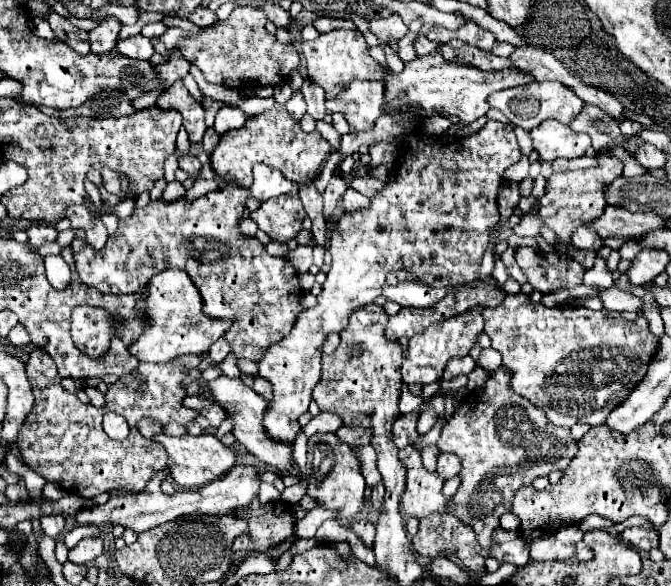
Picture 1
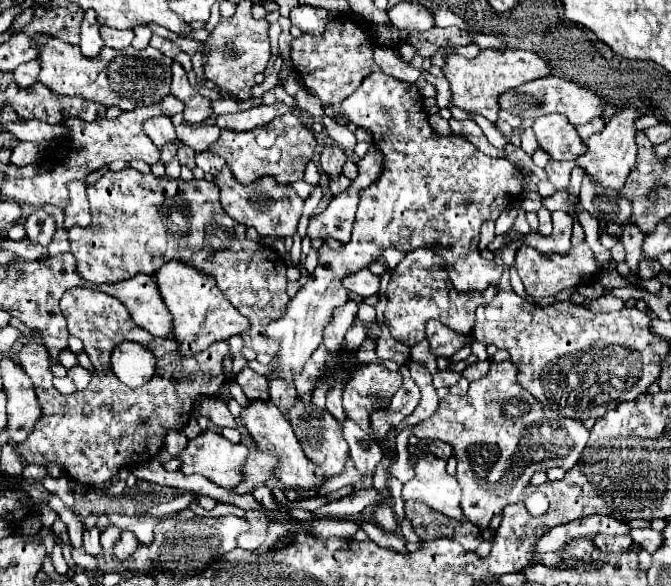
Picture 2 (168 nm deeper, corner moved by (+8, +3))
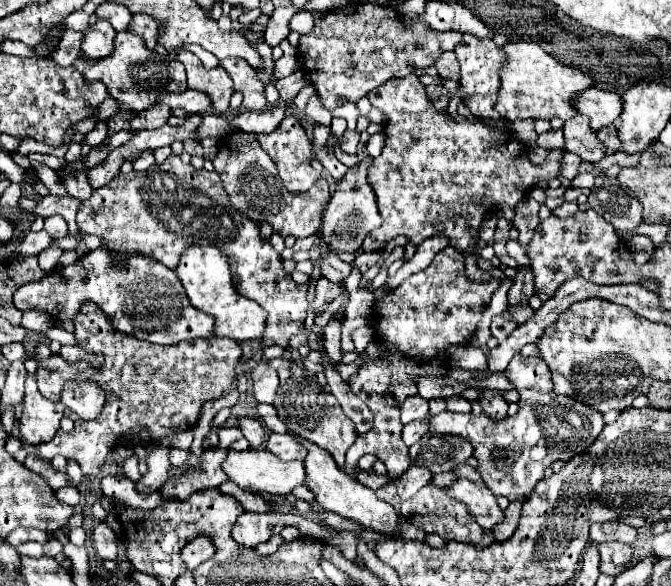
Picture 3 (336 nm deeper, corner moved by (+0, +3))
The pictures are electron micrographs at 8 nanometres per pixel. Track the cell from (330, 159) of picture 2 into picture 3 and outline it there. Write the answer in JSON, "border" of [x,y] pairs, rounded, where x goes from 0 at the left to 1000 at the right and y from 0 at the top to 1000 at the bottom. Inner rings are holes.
{"border":[[[516,222],[510,229],[510,256],[519,259],[519,263],[531,263],[531,249],[537,242],[537,225],[534,222]]]}

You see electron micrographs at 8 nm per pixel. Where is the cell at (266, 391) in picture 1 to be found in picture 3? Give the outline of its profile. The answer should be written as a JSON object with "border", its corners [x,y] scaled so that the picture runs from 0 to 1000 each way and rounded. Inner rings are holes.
{"border":[[[385,618],[376,635],[376,655],[379,655],[379,676],[385,686],[405,689],[411,679],[414,662],[414,638],[408,628],[402,628],[396,618]]]}

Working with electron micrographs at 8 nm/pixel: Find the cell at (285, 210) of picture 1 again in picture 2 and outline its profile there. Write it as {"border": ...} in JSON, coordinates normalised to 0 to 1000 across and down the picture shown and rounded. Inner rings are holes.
{"border":[[[340,283],[319,300],[319,314],[328,321],[328,345],[334,345],[334,358],[346,365],[358,382],[379,386],[387,403],[435,403],[441,396],[453,341],[423,314],[411,314],[408,304],[387,304],[376,311],[376,317],[361,317],[352,311]]]}

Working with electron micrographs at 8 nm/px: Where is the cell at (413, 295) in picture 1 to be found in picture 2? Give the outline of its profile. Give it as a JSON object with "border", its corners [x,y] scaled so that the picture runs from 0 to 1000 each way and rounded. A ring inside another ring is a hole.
{"border":[[[539,461],[537,468],[522,468],[519,474],[513,474],[513,488],[519,488],[525,502],[537,502],[539,509],[560,505],[566,495],[566,481],[569,471],[560,471],[551,461]]]}

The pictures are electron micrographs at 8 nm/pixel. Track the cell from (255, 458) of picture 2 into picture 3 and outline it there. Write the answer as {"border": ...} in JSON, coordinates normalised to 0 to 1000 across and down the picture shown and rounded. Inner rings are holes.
{"border":[[[402,741],[396,765],[408,771],[417,785],[453,785],[459,768],[435,747],[435,741]]]}

